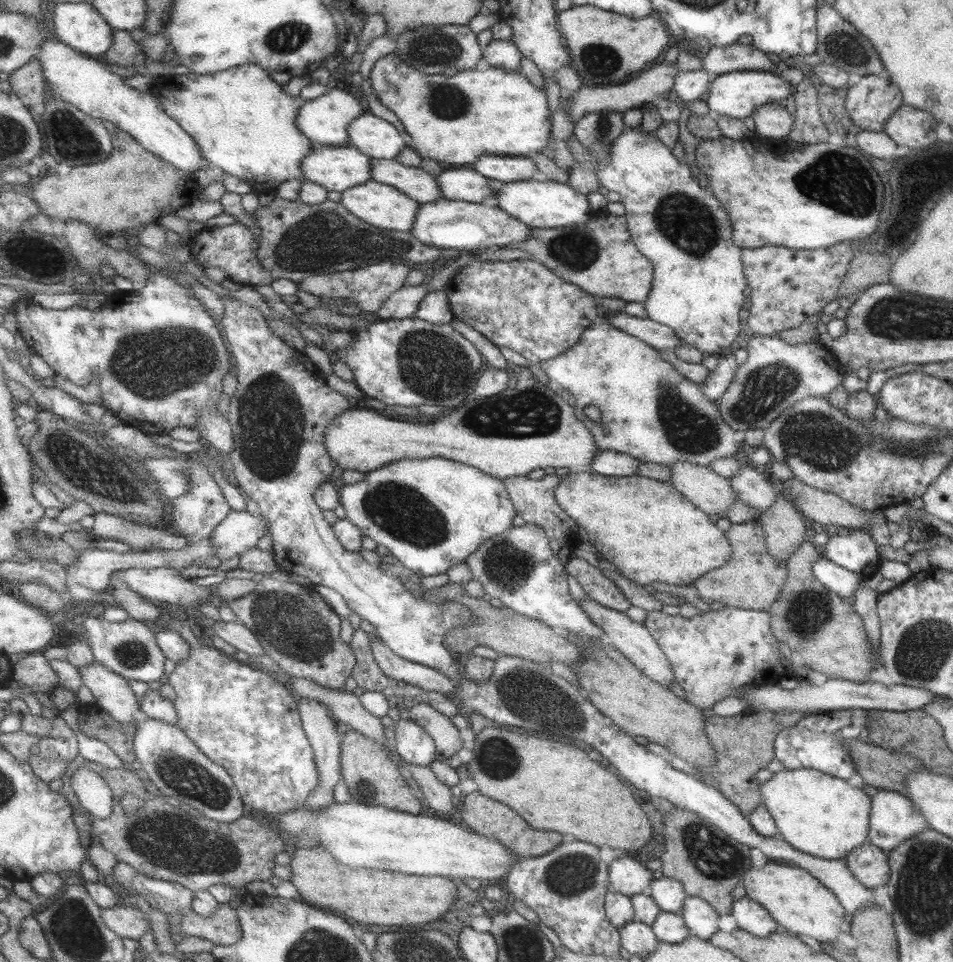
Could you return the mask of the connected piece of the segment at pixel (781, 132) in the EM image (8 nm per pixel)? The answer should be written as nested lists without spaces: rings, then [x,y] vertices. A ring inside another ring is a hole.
[[[777,102],[759,106],[751,116],[756,123],[755,133],[759,137],[787,138],[795,125],[795,118]]]

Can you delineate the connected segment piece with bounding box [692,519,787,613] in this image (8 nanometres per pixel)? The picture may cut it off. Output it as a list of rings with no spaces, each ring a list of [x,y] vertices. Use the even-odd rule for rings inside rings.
[[[758,520],[732,524],[725,536],[733,553],[722,566],[708,571],[692,583],[698,590],[697,594],[707,604],[717,601],[730,608],[768,613],[780,596],[783,582],[786,582],[787,567],[768,552],[766,534]]]

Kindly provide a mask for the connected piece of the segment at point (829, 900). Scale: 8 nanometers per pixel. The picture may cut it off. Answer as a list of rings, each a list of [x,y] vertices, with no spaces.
[[[766,862],[765,866],[751,866],[743,874],[742,882],[745,896],[761,904],[780,926],[799,937],[810,936],[817,942],[835,944],[836,936],[841,932],[845,908],[817,878],[803,868],[782,862]]]

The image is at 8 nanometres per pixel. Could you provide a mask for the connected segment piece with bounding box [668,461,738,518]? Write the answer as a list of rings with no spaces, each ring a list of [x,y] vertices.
[[[674,462],[670,465],[670,484],[696,508],[708,516],[716,514],[727,517],[727,510],[738,502],[728,478],[723,478],[710,467],[694,465],[690,462]]]

